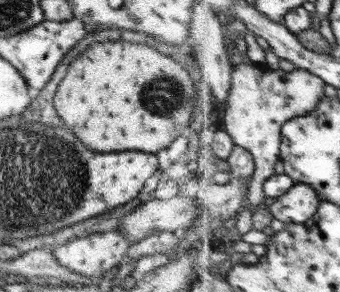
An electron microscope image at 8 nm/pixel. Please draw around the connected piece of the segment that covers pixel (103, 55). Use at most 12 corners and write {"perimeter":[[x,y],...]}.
{"perimeter":[[90,43],[54,93],[94,153],[156,153],[190,121],[191,59]]}

